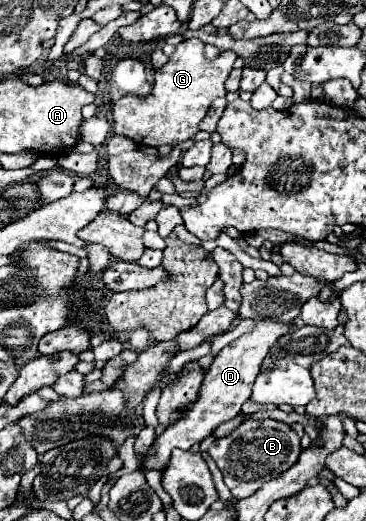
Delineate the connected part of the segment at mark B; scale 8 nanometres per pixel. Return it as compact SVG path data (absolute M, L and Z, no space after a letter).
M265 419L265 421L243 421L233 433L217 439L209 447L209 457L217 463L225 477L225 485L231 489L235 499L249 497L259 489L259 481L271 481L273 477L287 471L301 453L299 435L285 423Z

